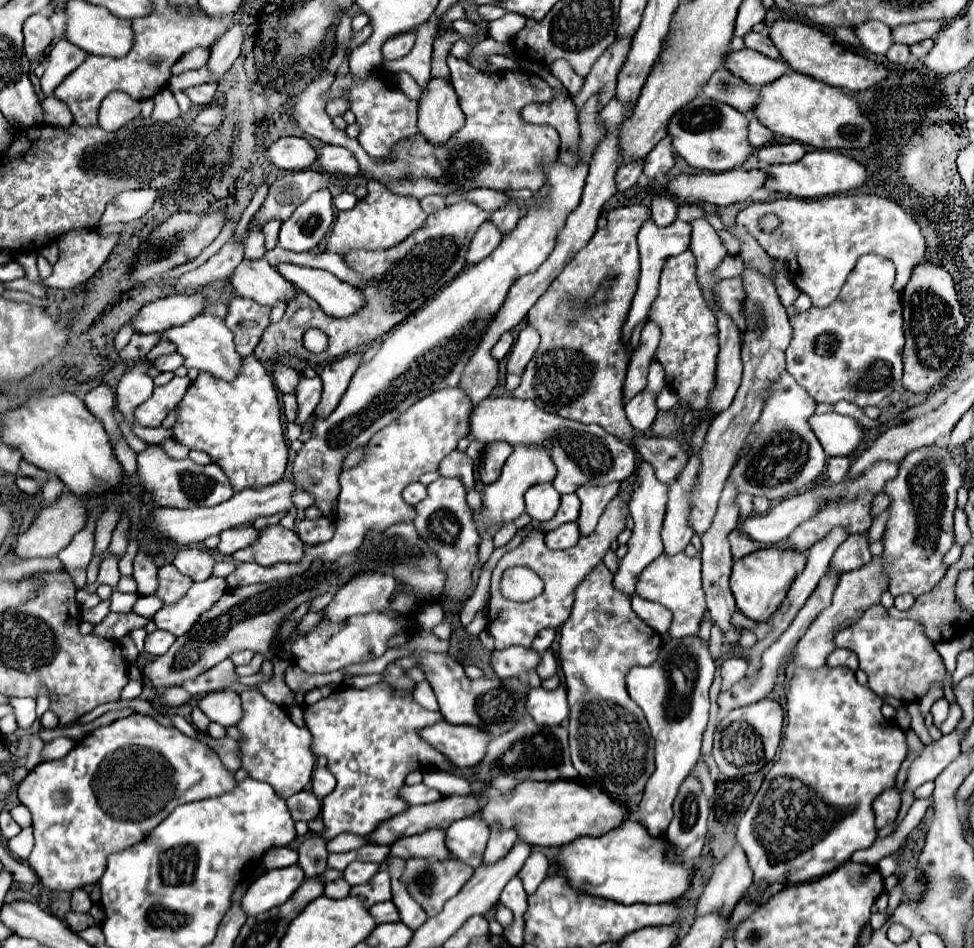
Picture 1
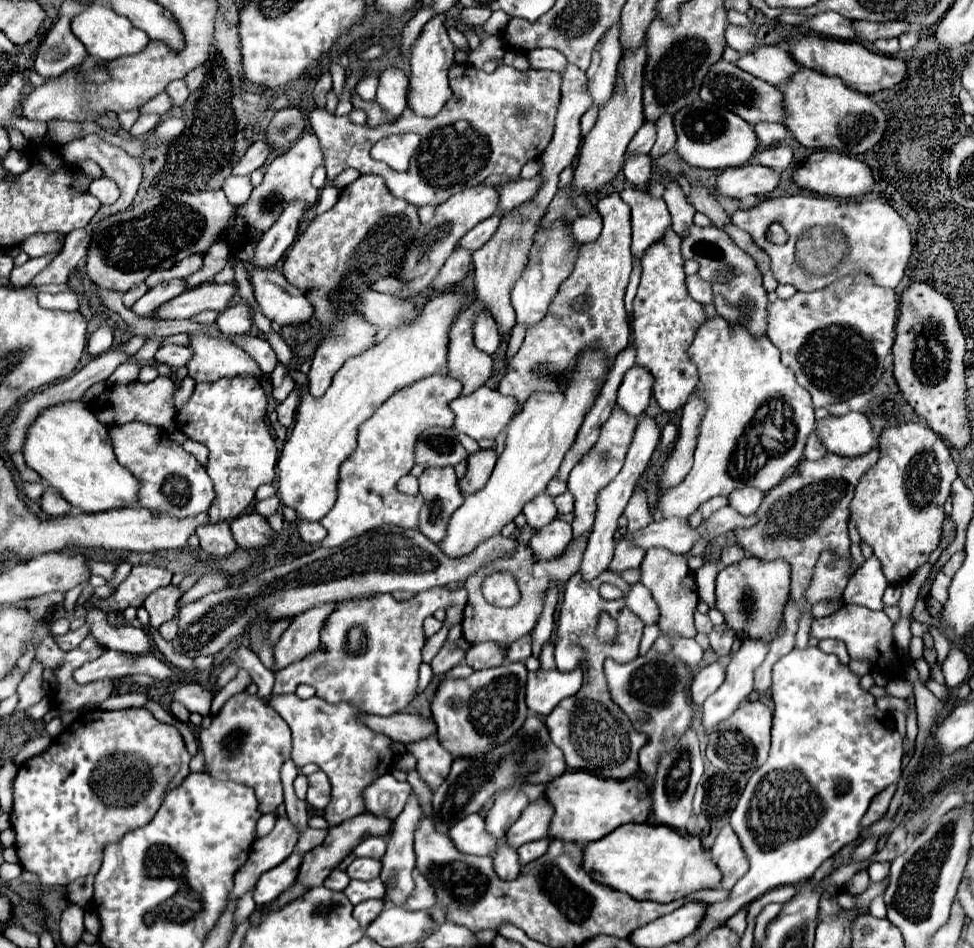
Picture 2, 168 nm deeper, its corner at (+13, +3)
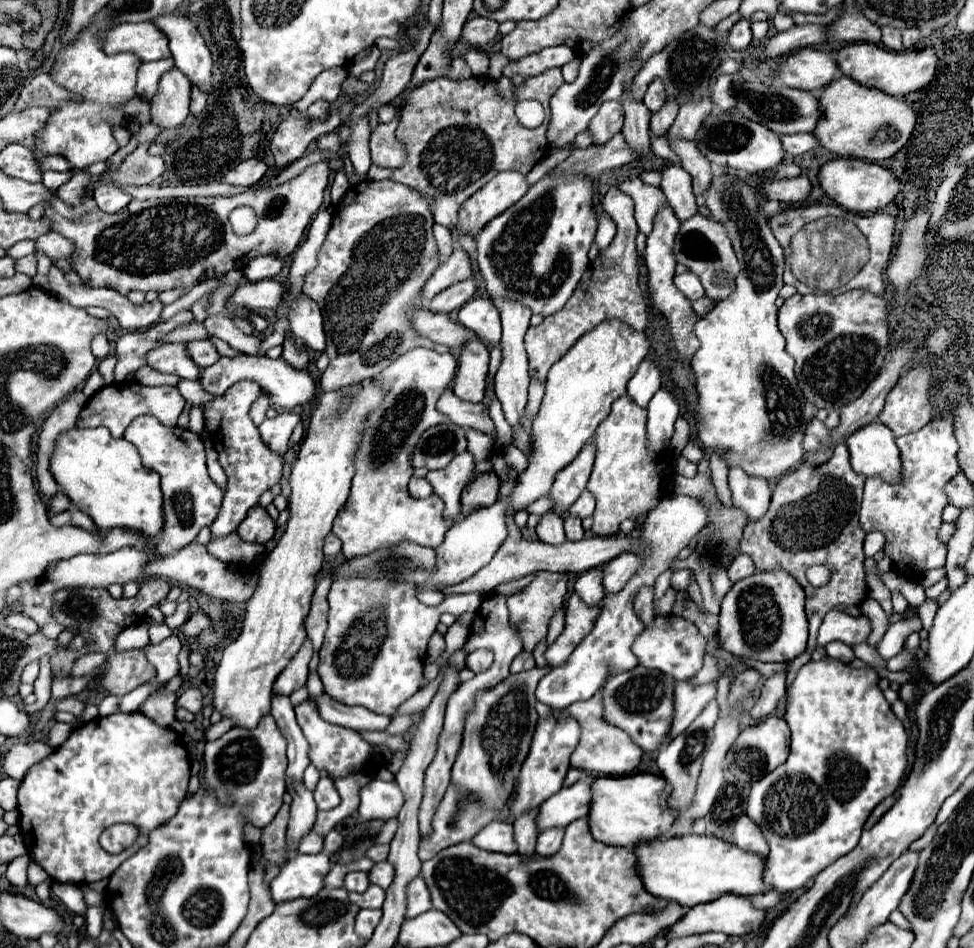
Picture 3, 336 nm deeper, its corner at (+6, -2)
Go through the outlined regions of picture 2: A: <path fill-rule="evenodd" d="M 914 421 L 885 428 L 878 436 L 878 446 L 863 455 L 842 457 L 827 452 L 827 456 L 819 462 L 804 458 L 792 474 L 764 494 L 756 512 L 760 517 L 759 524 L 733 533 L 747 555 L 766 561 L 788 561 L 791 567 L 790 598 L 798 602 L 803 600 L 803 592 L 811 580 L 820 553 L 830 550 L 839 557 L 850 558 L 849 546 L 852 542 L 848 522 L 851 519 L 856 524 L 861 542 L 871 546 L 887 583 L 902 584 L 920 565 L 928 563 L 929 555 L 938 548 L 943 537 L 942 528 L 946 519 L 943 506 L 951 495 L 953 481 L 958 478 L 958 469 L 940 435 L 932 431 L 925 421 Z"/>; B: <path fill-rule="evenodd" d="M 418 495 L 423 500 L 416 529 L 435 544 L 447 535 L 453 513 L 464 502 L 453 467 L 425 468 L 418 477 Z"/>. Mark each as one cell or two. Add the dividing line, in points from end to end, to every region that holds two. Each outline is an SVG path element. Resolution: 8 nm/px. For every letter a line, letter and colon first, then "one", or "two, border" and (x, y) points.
A: two, border (878, 446), (879, 458), (860, 477), (854, 488), (849, 506), (849, 516), (851, 518)
B: one

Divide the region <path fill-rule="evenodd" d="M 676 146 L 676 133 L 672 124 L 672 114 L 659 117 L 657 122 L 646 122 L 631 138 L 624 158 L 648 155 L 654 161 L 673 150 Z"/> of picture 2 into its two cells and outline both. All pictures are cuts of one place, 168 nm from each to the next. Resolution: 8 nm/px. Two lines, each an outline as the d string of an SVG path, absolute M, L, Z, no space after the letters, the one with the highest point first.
M666 114L666 116L659 117L656 122L656 139L648 156L652 161L658 160L675 146L676 133L674 124L672 124L672 114Z
M646 122L631 138L624 153L624 158L648 155L656 139L656 122Z

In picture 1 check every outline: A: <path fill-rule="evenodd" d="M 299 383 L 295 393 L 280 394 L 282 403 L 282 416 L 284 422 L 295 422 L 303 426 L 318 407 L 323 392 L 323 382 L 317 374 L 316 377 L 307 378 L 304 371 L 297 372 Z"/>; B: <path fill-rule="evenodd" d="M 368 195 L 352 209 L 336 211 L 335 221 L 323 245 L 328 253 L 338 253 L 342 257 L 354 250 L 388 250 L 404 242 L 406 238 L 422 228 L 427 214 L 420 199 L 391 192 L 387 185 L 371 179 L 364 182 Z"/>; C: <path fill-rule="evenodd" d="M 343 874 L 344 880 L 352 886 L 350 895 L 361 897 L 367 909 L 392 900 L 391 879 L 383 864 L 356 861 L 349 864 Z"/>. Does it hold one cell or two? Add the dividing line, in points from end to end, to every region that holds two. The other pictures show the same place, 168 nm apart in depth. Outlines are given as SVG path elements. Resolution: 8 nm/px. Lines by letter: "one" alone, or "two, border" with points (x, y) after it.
A: two, border (295, 393), (296, 407), (295, 421)
B: one
C: two, border (383, 867), (366, 883), (352, 886)

